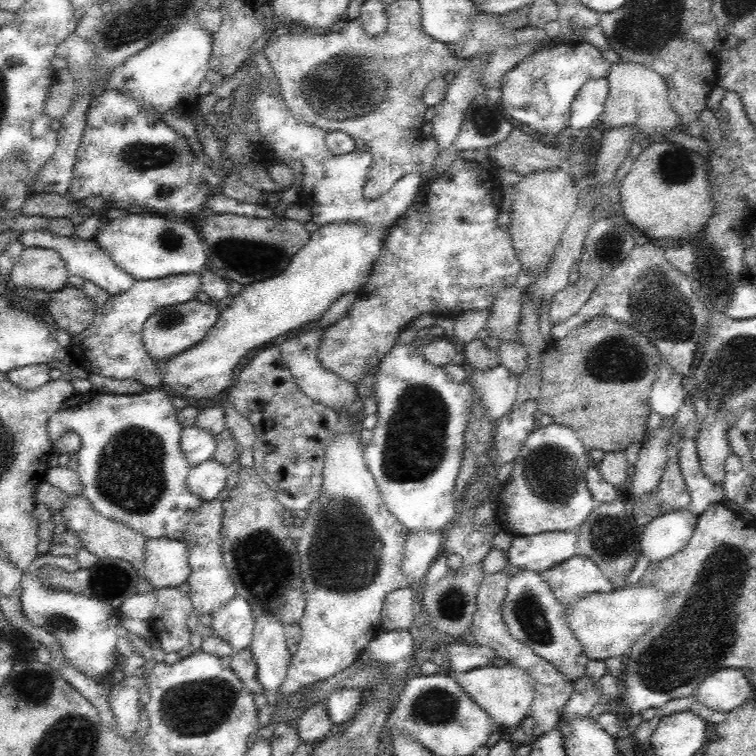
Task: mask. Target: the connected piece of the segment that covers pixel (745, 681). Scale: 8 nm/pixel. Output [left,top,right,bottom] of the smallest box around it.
[695,669,752,712]

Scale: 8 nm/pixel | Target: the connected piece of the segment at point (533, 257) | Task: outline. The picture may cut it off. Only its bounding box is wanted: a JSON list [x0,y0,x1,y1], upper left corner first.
[504,168,579,274]

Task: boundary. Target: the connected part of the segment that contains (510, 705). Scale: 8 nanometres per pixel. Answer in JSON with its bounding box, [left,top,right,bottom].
[456,665,535,734]

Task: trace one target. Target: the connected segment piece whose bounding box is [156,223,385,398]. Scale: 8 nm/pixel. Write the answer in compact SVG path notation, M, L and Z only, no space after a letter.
M354 223L327 224L310 232L307 244L294 254L288 266L279 275L244 285L240 294L229 299L230 302L227 302L206 338L174 358L156 362L166 392L172 397L180 398L213 398L216 394L224 392L232 385L232 370L250 350L264 346L274 338L286 335L290 330L304 328L304 324L312 320L320 320L330 304L342 294L360 289L368 280L376 258L381 255L384 240L383 229Z

